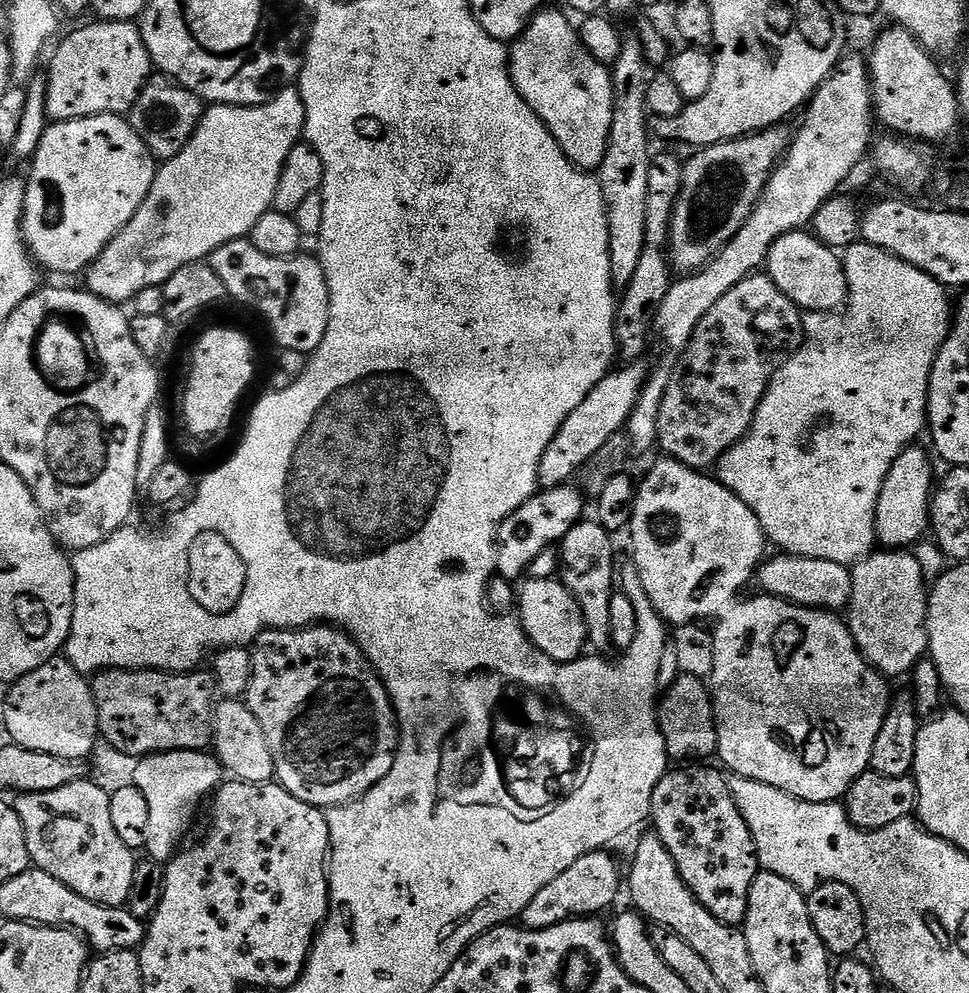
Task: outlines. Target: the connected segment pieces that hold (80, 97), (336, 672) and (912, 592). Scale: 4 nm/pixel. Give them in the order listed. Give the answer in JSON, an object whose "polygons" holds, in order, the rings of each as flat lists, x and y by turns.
{"polygons":[[[100,20,72,32,52,56,52,65,46,70,48,97,46,110,49,121,77,120,87,116,124,116,131,113,134,102,154,72,144,35,131,20]],[[313,626,310,628,270,628,263,632,250,648,252,654,252,677,248,683,246,703,258,718,258,726,262,726,262,734,266,734,266,742,270,742,270,754,274,754,276,767,275,779,294,798,302,798,310,806,321,810,336,808,340,804,348,804,357,800,362,793,370,790,390,772,394,764,396,750,400,746,400,730,396,718,396,710,379,674,372,669,372,663,362,654,355,640,347,632,336,626]],[[876,550,864,557,858,564,851,565,852,569,852,594,850,602,846,609,846,623,850,634,854,638,856,648,865,660,885,678,893,678,892,676,907,677,911,673,912,667,920,660,925,659,928,652,928,594,929,589,924,588,924,568,920,565,920,560,916,556,911,556,913,553,908,550]]]}

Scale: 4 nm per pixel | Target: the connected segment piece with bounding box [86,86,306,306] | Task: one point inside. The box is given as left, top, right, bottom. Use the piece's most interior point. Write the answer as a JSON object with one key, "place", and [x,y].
{"place":[215,189]}

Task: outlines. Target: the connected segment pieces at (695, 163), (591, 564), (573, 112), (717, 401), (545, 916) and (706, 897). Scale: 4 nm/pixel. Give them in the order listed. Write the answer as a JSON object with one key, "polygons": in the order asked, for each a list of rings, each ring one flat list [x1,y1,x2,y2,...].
{"polygons":[[[784,126,765,128,739,140,701,147,697,156,686,160,666,249,673,273,699,272,742,230,756,209,772,171,788,151,792,137,793,133]],[[584,518,565,534,558,545,560,557,558,578,566,586,566,590,574,594,574,602,578,602,582,610,588,631,588,644,606,650,612,648,610,598,618,580,616,548,612,545,612,540,613,533,607,532,595,519]],[[540,11,529,22,528,28,520,38,511,41,508,69,512,72,514,86,520,91,530,110,534,110,534,114,542,118,550,134,554,134,558,146,562,146,569,162,577,168,596,170,604,160,610,138,610,126,614,122,616,99,612,89,612,74,605,65,592,57,586,46,582,46,577,25,571,24,563,11,548,11]],[[753,274,745,278,742,282,738,282,738,286,734,286,734,290,730,290,730,294,726,294,718,302,714,302,714,310,710,310,710,314,706,314,698,322,698,326,694,330,694,338,690,338,690,342,686,346,686,350,682,354,678,366,672,371,670,386,666,386,666,394,662,398,662,410,658,410,658,430,656,431,656,435,658,437,659,447,661,449,664,447,663,455,682,462,687,468,695,468,697,470,715,469,722,457,743,436,748,435,754,422,754,414,758,410,758,406,762,402,762,398,766,394,766,390,770,386,774,374,798,351,803,341,804,316,802,315,802,310,797,304,790,302,790,298,786,298,786,294,782,294,782,290,778,290,778,286,774,286,774,282,770,277,766,274]],[[601,850,578,858,574,866,569,866,563,874,554,878,554,882,542,886,541,892,534,894,530,906,520,912,519,923,530,930,546,930,550,926,558,926,558,922,604,914,600,912,606,911,615,902,616,895,622,892,622,868,616,865,610,853]],[[676,766,673,772,672,769,665,771,658,786,654,786,650,824,656,827,653,828,655,835,666,846,670,858,674,858,682,882,686,882,698,902,706,906,706,910,710,910,710,914,714,914,714,918,718,918,723,924,740,926,746,918,750,886,762,871,760,859,754,838,750,834,750,826,746,826,744,816,730,794,728,776,719,767,704,767,708,766]]]}

